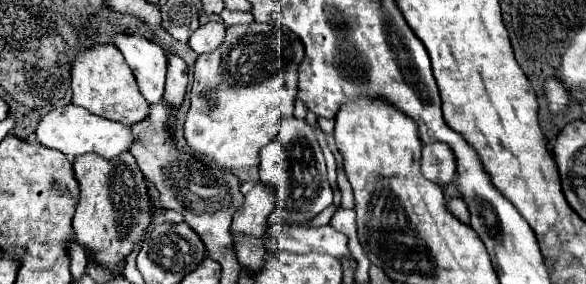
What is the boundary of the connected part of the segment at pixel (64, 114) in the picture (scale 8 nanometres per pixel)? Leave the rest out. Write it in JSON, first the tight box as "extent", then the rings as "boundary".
{"extent":[36,104,134,160],"boundary":[[[68,104],[64,108],[56,108],[48,112],[42,122],[36,128],[38,142],[46,148],[54,148],[66,156],[82,156],[82,154],[98,154],[104,160],[118,158],[122,152],[128,152],[134,144],[134,134],[128,126],[122,126],[120,122],[106,120],[102,116],[90,114],[86,108],[78,108],[74,104]]]}

